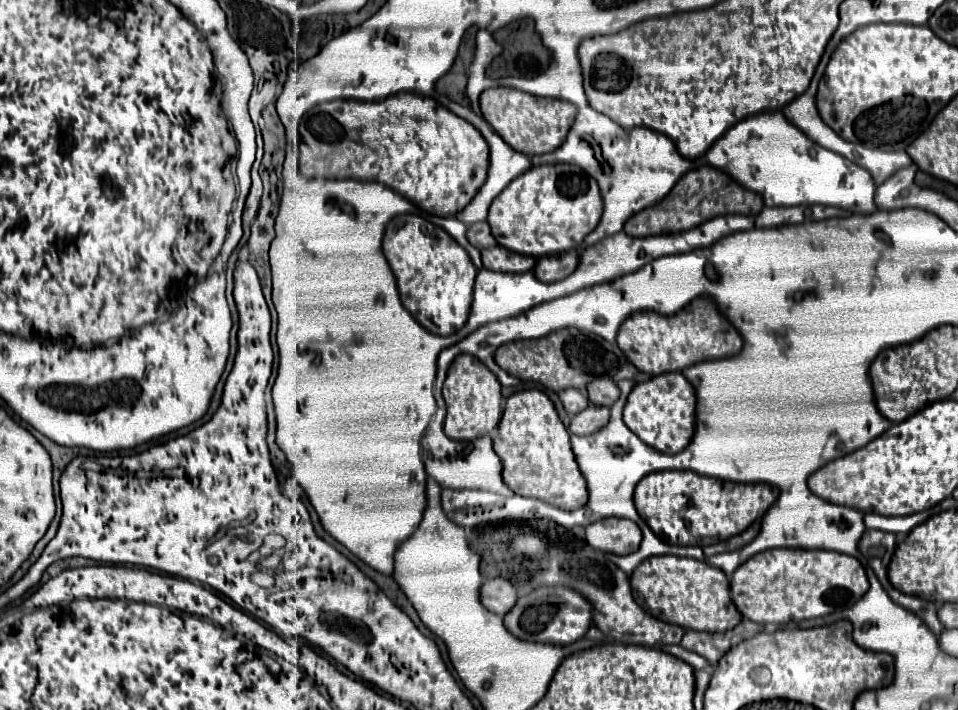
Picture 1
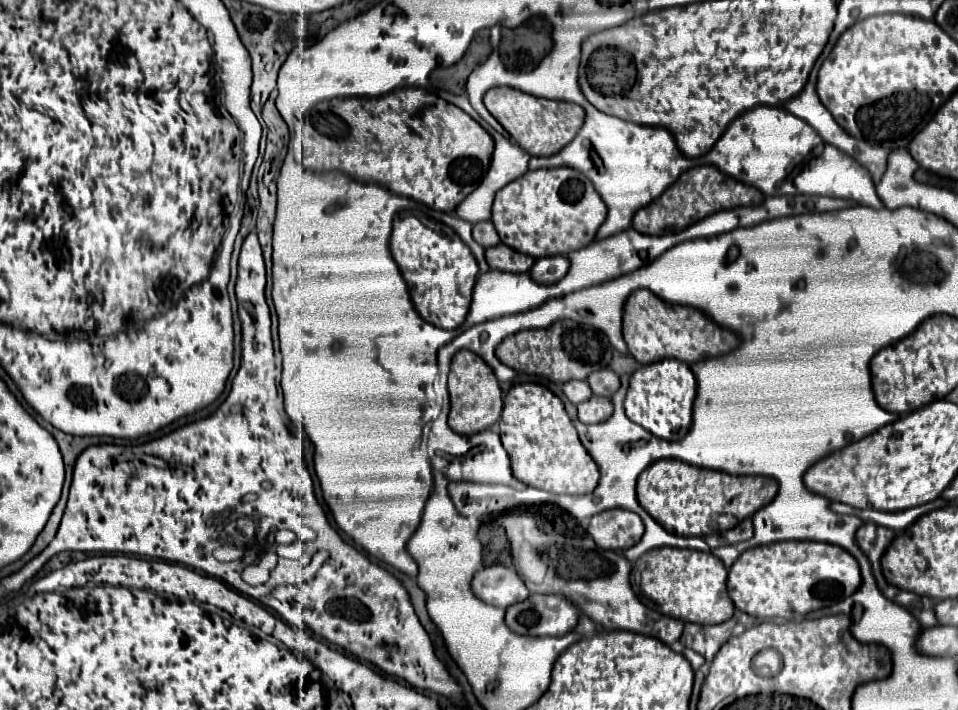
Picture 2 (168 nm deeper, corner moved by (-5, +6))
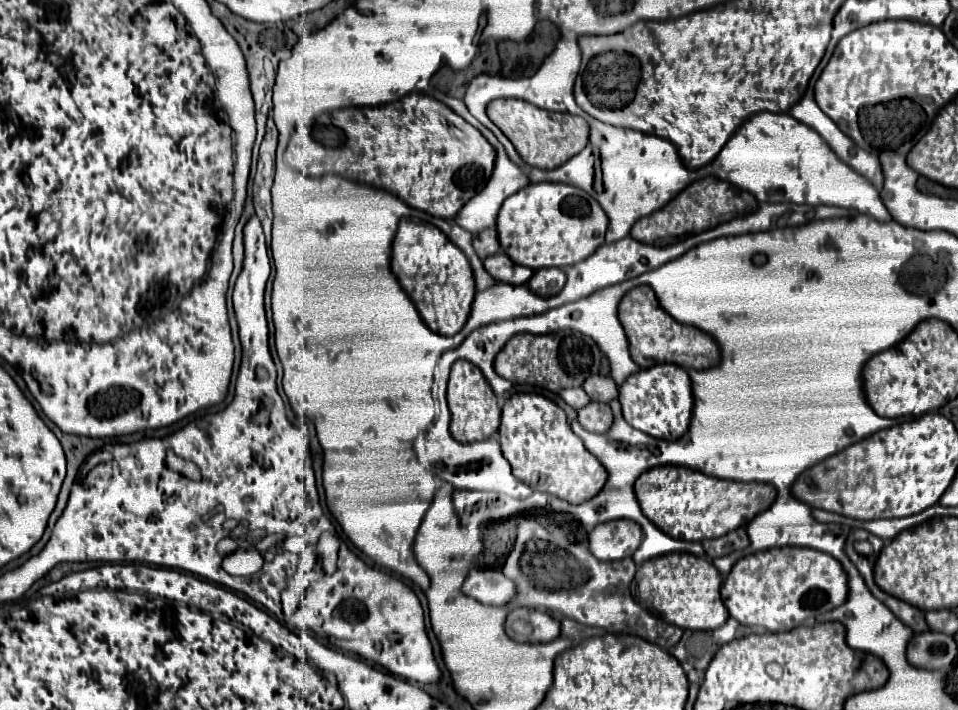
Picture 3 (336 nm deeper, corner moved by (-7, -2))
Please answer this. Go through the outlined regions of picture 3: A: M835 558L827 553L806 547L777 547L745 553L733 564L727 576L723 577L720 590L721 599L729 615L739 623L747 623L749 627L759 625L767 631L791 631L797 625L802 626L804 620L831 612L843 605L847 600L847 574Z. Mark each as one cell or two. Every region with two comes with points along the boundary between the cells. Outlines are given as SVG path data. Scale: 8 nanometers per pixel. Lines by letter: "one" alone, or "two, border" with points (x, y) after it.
A: one

